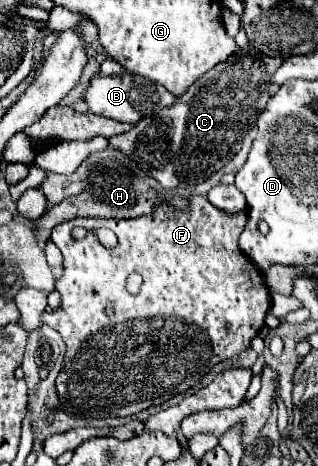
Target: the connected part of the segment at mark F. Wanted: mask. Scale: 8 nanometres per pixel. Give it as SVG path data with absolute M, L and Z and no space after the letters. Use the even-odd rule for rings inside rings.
M192 194L188 198L188 212L186 210L178 210L174 206L168 204L156 204L152 214L148 216L140 216L134 220L102 220L102 218L72 218L66 220L58 226L54 226L50 240L62 250L64 256L64 272L60 276L60 280L56 282L56 290L60 292L60 306L54 311L45 311L42 316L44 324L50 324L52 328L56 328L62 336L62 340L66 342L66 356L62 362L62 370L56 378L56 390L58 390L58 398L64 406L66 412L74 414L74 416L82 416L82 418L110 418L110 416L132 416L140 410L146 410L150 406L162 404L164 400L186 392L192 386L192 380L196 378L196 382L208 374L208 370L226 360L232 358L240 352L244 352L250 346L250 340L258 334L258 330L264 326L264 318L266 312L270 308L270 292L264 284L264 274L250 262L250 258L246 258L246 254L242 254L242 250L238 248L238 236L242 234L244 226L248 222L248 214L246 210L242 210L242 214L222 214L222 210L218 210L212 202L208 202L206 196L200 194ZM74 226L82 226L88 230L88 234L82 240L72 240L70 238L70 230ZM96 228L108 228L116 234L118 244L114 248L104 248L98 238L92 234L92 230ZM138 272L140 276L144 276L142 288L138 290L138 294L130 294L126 290L126 280L130 274ZM112 306L112 314L106 314L106 308Z

